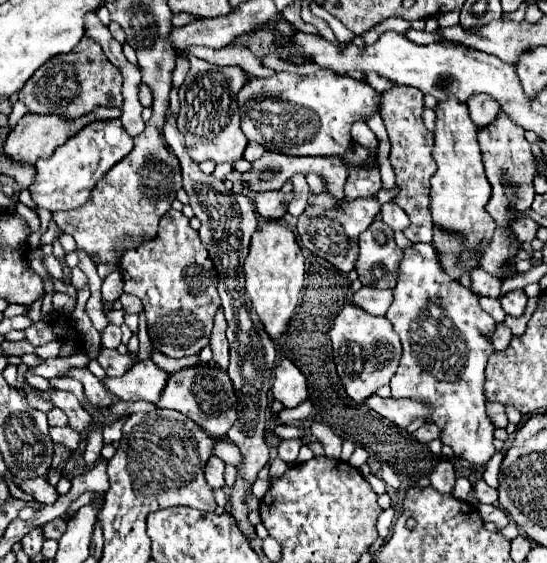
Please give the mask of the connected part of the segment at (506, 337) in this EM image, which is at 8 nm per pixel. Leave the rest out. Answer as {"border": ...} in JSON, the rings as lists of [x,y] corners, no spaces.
{"border":[[[497,324],[497,328],[495,328],[495,332],[491,334],[491,340],[493,340],[493,348],[495,350],[505,350],[507,346],[509,346],[509,340],[511,340],[511,330],[505,326],[505,324]]]}

